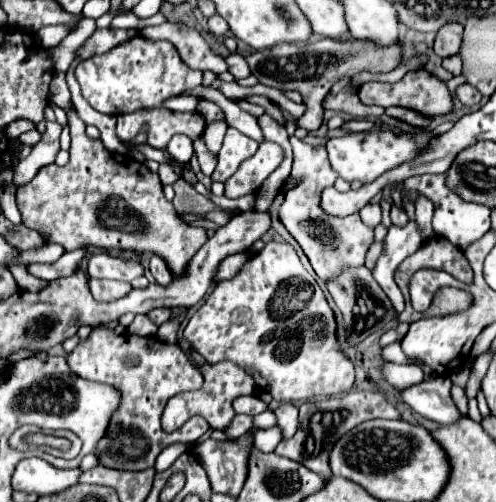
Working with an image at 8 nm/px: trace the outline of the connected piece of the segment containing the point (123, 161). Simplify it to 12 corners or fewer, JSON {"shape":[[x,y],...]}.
{"shape":[[64,72],[50,102],[70,162],[16,190],[46,242],[162,256],[180,276],[208,234],[158,174],[86,136]]}

